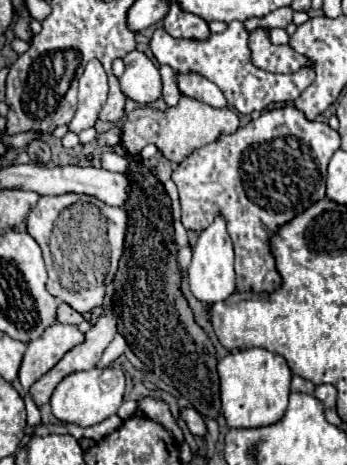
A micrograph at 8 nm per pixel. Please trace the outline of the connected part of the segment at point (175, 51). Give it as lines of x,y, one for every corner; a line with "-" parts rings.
231,22
225,32
211,34
207,40
187,40
173,38
163,28
157,28
151,38
151,52
159,64
171,66
175,72
195,72
211,80
221,88
231,108
241,114
251,114
255,110
265,110
271,102
293,102
313,80
313,68
301,68
293,74
271,74
253,66
247,46
247,30
243,22

